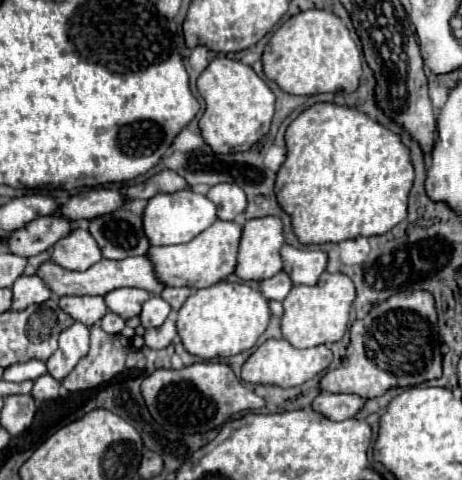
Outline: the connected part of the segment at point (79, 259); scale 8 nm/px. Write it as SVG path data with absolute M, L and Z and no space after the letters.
M85 228L73 230L67 238L59 240L53 246L53 256L51 260L67 270L87 270L93 264L101 260L101 248L97 248L97 242L93 240L91 232Z

